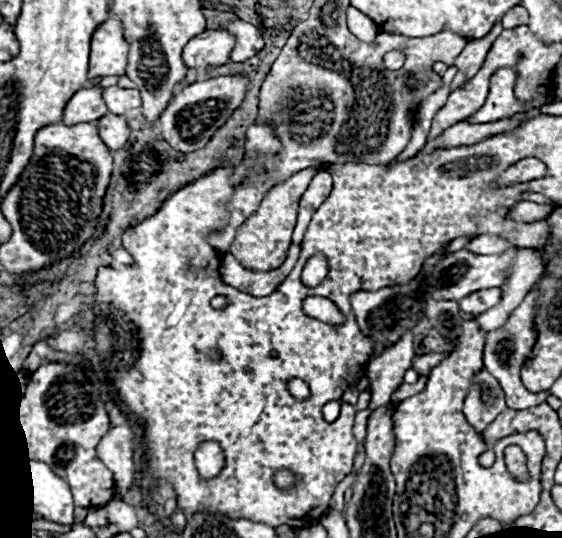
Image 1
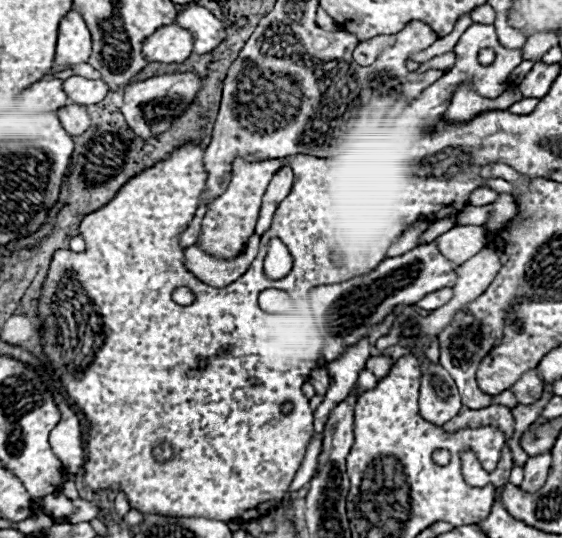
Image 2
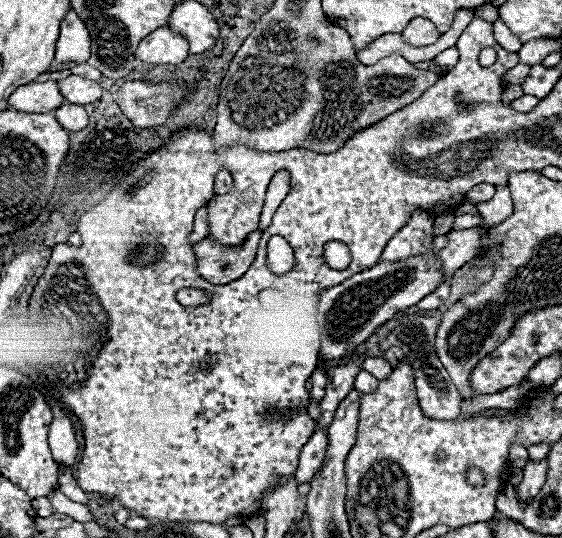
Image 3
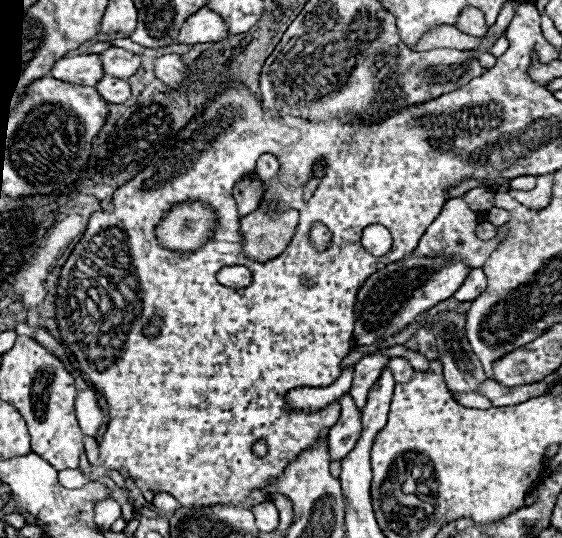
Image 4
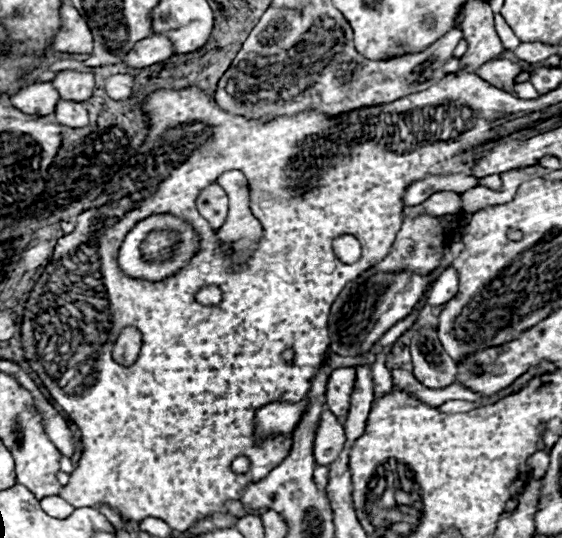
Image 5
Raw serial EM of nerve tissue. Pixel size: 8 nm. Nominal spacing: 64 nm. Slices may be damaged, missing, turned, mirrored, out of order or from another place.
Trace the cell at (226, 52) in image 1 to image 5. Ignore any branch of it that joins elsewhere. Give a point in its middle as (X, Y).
(148, 53)

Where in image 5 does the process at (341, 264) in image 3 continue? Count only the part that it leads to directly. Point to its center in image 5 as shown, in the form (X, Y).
(347, 248)

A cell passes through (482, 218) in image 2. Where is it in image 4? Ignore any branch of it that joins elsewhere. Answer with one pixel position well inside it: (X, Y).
(497, 216)

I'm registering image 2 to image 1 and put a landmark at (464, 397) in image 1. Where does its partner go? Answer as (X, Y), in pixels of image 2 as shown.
(420, 396)

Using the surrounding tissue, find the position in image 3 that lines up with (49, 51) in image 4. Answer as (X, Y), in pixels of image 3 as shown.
(3, 80)

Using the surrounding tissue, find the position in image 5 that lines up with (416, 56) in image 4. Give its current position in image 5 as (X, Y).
(374, 64)

